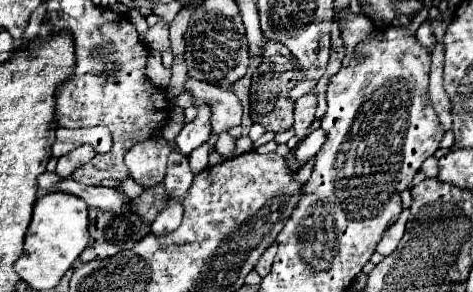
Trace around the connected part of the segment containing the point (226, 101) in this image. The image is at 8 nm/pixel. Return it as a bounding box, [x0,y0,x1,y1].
[185,77,241,134]

